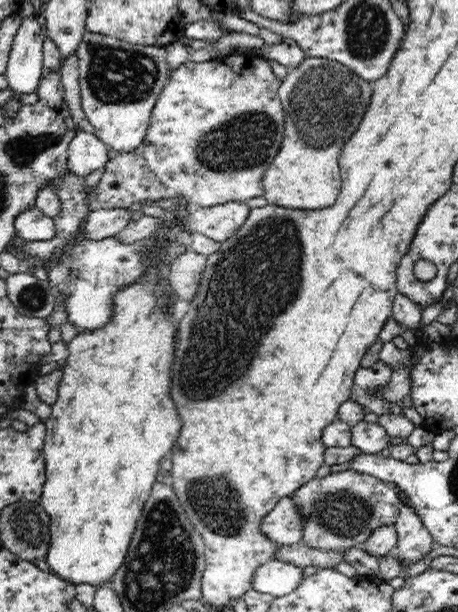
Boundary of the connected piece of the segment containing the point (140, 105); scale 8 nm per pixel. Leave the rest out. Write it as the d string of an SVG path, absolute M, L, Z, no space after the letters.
M86 30L75 54L82 111L94 126L95 136L109 149L137 150L146 137L156 99L169 82L166 48L128 43Z

